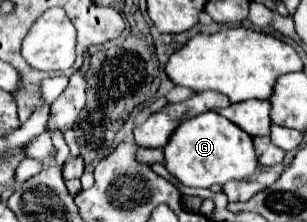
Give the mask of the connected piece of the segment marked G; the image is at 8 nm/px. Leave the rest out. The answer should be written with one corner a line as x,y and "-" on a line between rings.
203,112
183,120
171,134
163,152
169,174
191,188
211,188
213,184
223,186
229,180
245,180
257,168
251,136
215,112

